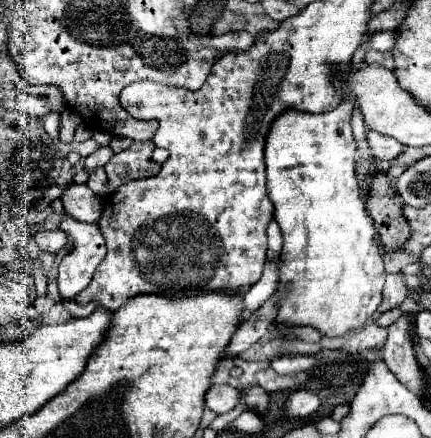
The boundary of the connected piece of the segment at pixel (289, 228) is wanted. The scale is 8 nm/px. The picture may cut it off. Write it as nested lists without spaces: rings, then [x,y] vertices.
[[[355,94],[347,95],[347,100],[341,102],[335,110],[325,112],[325,114],[309,114],[309,112],[301,112],[301,110],[287,110],[281,112],[273,126],[269,128],[269,134],[265,136],[265,166],[267,166],[267,196],[275,206],[275,220],[281,228],[283,234],[283,250],[281,250],[281,258],[283,258],[283,266],[279,272],[279,286],[281,288],[289,288],[287,294],[281,296],[279,300],[279,314],[275,322],[283,322],[283,324],[307,324],[317,328],[321,334],[327,336],[341,336],[353,328],[361,328],[365,324],[365,320],[369,320],[373,316],[373,310],[379,308],[381,304],[381,290],[383,290],[383,282],[385,282],[385,268],[383,268],[383,256],[379,252],[377,246],[377,230],[373,226],[373,220],[369,216],[369,212],[365,210],[365,202],[361,196],[361,190],[357,188],[357,180],[355,180],[355,140],[351,134],[351,112],[353,112],[353,98]]]

